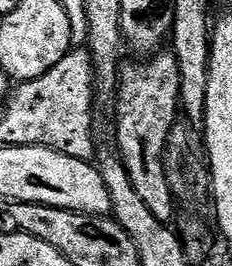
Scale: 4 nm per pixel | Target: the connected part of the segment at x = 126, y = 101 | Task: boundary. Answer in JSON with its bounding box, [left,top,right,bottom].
[115,53,181,224]

